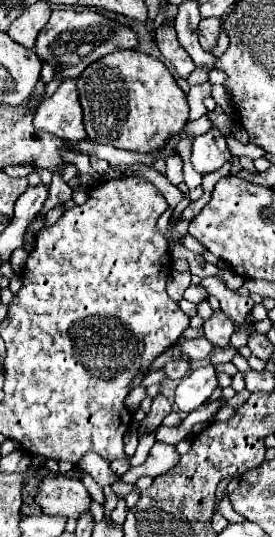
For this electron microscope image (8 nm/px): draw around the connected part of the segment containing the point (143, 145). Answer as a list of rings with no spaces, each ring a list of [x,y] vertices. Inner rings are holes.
[[[118,49],[106,55],[104,59],[98,59],[96,63],[88,65],[78,77],[78,91],[80,91],[80,105],[84,109],[84,127],[88,139],[94,143],[106,143],[126,151],[150,153],[164,147],[168,139],[178,135],[188,121],[186,93],[176,85],[174,77],[160,59],[140,51]]]

